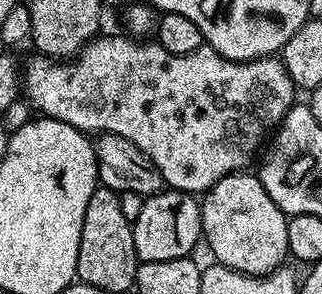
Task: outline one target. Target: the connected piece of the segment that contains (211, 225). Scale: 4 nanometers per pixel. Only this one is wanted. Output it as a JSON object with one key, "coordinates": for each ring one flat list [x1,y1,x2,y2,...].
{"coordinates":[[243,170,220,178,204,193,200,203,204,244,210,247,217,263,247,276,268,276,285,265,282,263,288,260,288,216,268,198,268,190,264,190,257,175]]}

